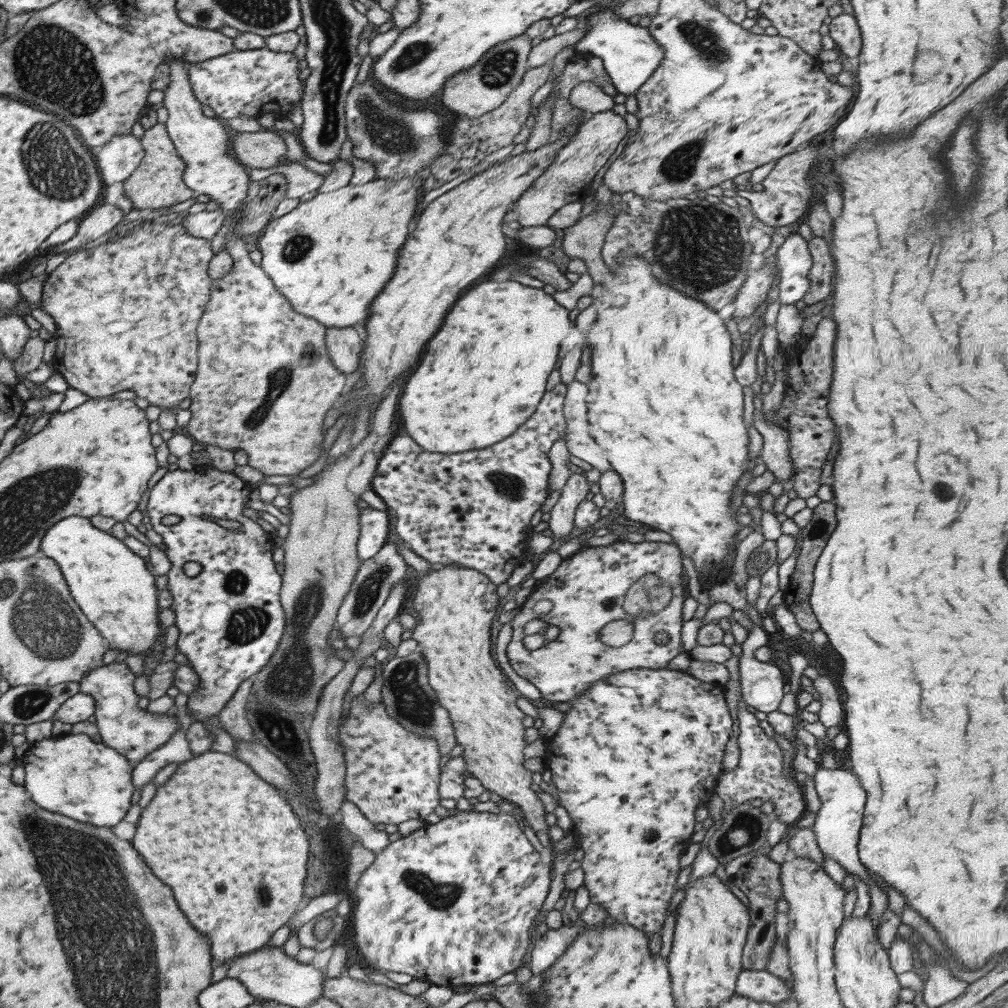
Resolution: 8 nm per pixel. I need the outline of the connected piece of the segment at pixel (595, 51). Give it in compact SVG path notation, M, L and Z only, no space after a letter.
M614 7L599 9L586 22L587 33L574 45L580 55L601 58L612 84L620 94L626 97L636 94L664 58L664 49L652 38L649 29L640 25L632 25L627 20L614 18Z

